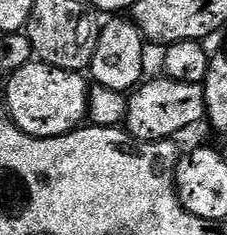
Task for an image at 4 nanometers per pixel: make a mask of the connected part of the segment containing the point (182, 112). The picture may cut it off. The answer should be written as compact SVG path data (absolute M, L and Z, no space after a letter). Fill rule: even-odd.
M165 76L143 81L126 99L124 129L141 142L164 142L177 139L189 126L200 123L206 116L204 88L200 84L184 84Z

